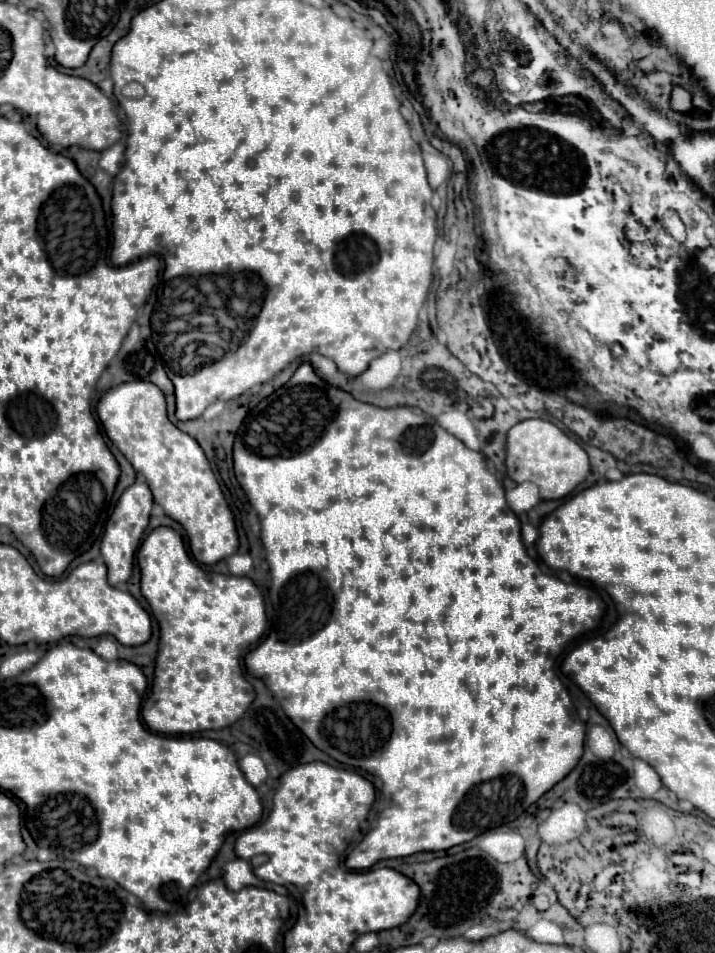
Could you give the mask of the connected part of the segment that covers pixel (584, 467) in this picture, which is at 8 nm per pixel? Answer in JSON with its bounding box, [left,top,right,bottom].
[506,420,590,500]

